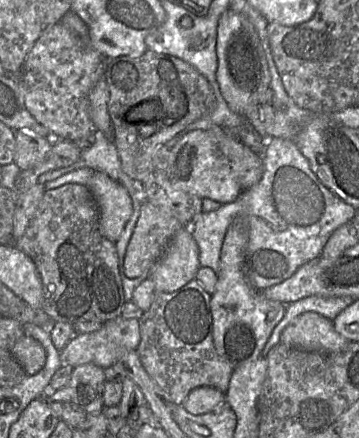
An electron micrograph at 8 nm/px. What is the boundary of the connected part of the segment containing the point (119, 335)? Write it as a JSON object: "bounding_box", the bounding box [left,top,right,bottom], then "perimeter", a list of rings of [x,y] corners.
{"bounding_box":[62,317,141,370],"perimeter":[[[122,317],[108,320],[102,327],[94,332],[76,334],[72,340],[62,350],[62,357],[65,360],[64,365],[71,365],[74,368],[93,363],[104,370],[117,363],[128,350],[136,350],[140,344],[141,331],[138,319],[125,319]]]}

